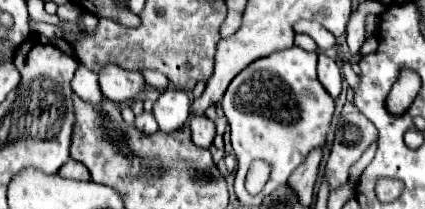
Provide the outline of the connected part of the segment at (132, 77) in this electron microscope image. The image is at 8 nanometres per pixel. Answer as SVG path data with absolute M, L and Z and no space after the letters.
M107 64L99 72L99 88L105 98L121 104L133 100L145 88L145 80L141 72L129 72L115 68L115 64Z

